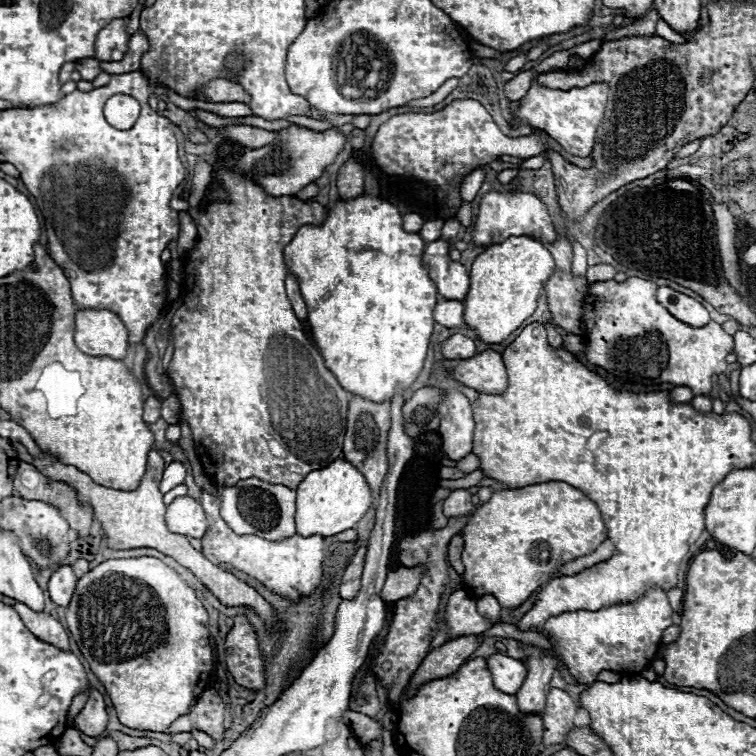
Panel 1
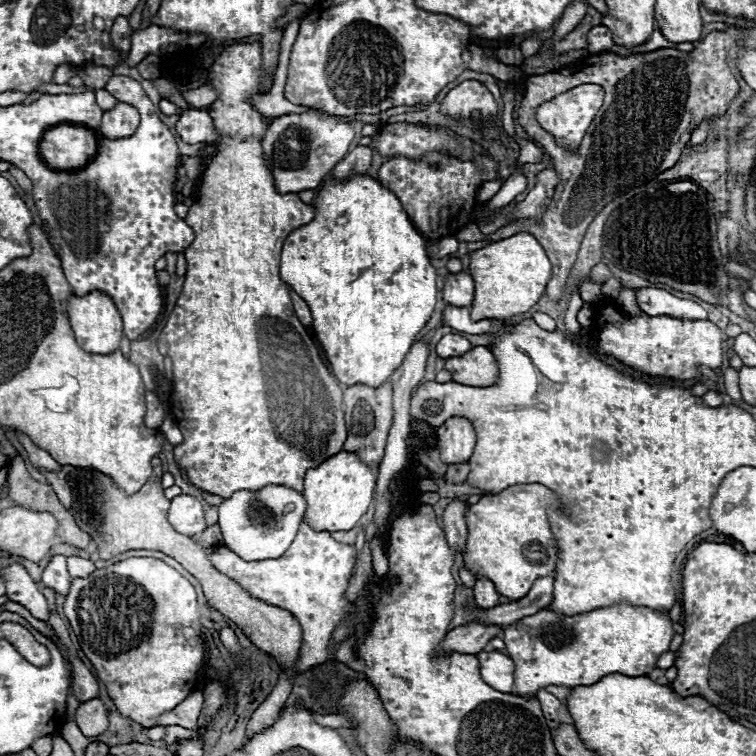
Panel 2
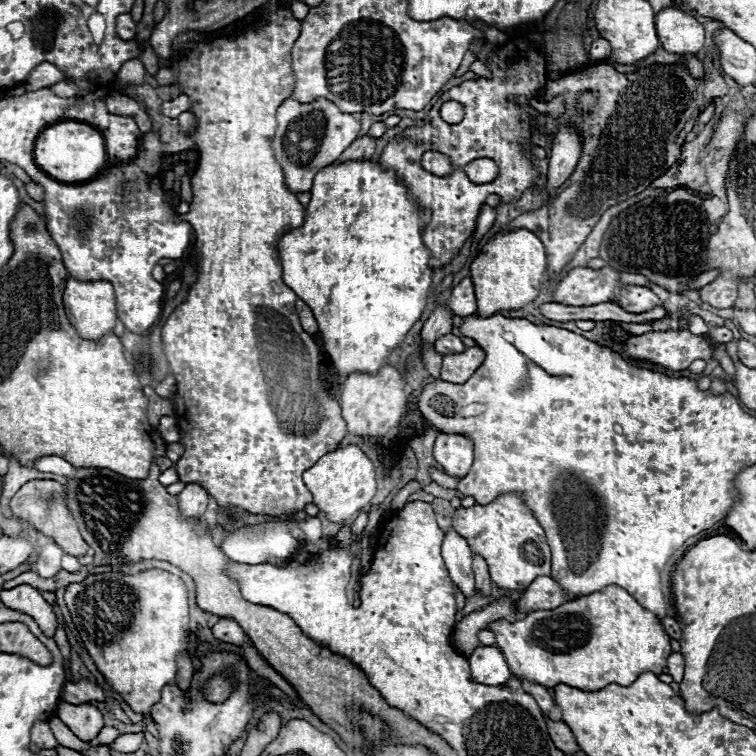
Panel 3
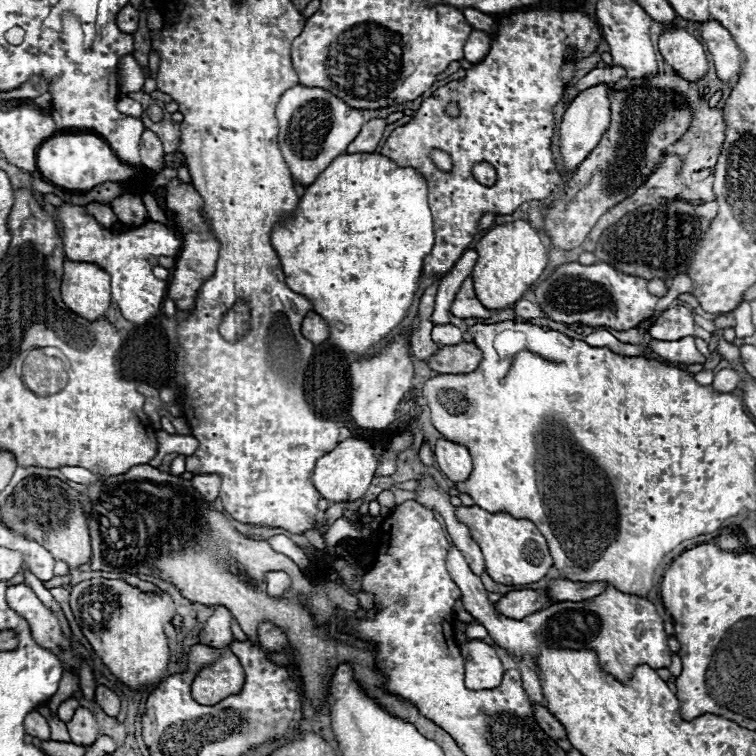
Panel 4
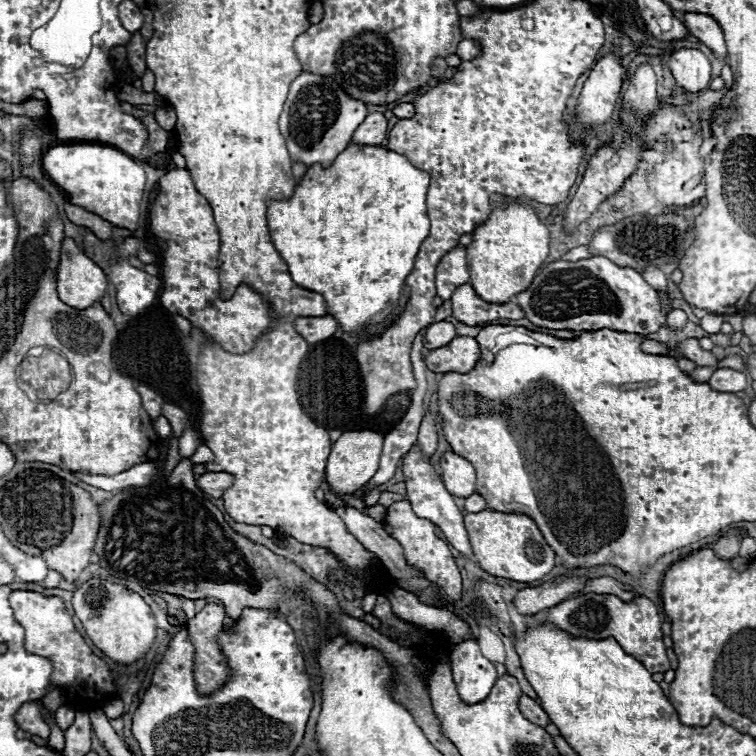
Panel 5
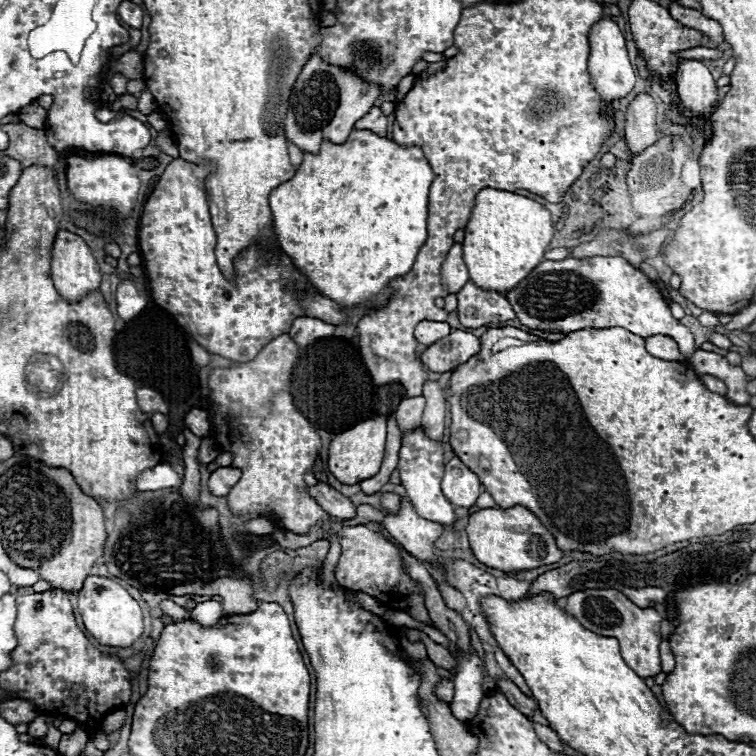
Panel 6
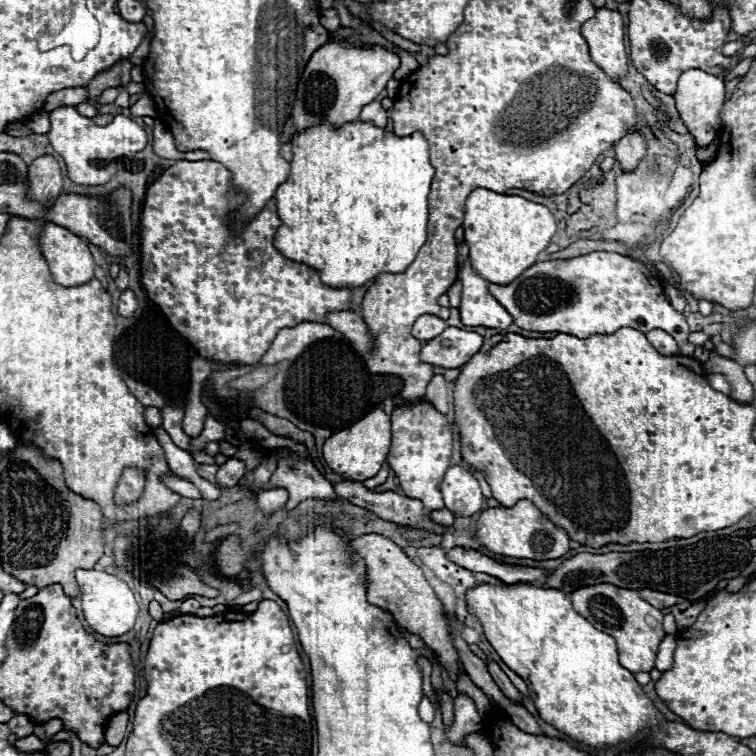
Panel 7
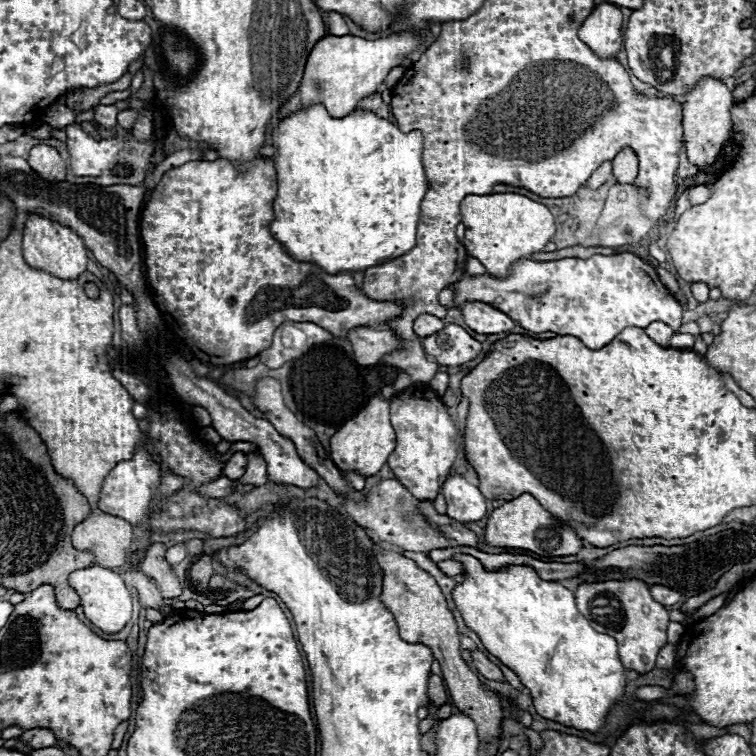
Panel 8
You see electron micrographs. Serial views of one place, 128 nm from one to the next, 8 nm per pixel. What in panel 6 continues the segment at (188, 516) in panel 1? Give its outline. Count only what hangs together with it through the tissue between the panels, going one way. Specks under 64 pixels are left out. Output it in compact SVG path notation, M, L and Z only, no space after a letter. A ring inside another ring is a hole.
M224 466L224 468L218 468L212 472L210 480L208 480L208 490L214 494L214 496L226 496L230 492L230 488L240 480L242 472L234 466Z

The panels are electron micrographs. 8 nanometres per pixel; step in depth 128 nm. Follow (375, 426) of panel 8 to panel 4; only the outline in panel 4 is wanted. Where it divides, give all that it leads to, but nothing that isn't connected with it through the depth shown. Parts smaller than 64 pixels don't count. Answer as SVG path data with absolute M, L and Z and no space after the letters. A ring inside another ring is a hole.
M346 438L332 452L328 452L326 456L322 456L316 462L312 482L318 488L318 492L322 494L322 498L326 498L332 504L346 502L346 500L358 500L368 490L368 486L374 478L376 466L378 466L378 458L374 456L374 448L366 440Z

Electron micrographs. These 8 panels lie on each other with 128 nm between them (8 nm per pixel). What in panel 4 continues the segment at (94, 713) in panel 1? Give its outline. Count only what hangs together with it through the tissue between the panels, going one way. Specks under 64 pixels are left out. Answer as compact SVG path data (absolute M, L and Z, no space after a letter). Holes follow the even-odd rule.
M78 706L72 720L66 722L70 742L76 746L90 746L98 738L98 724L88 708Z

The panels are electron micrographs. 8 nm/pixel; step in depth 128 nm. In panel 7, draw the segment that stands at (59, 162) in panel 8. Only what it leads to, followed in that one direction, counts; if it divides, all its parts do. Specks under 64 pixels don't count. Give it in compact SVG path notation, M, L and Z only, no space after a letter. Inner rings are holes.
M40 156L28 166L30 196L42 204L50 204L62 192L62 172L54 156Z

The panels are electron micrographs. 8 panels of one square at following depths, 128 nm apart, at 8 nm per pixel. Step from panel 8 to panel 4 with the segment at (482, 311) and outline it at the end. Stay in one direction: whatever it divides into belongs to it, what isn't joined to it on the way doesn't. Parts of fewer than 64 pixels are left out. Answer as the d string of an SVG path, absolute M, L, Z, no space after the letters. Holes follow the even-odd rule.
M466 278L464 284L460 286L460 290L454 296L454 302L450 306L450 312L458 318L490 318L494 314L494 310L488 310L478 302L478 298L472 290L472 278ZM518 300L514 306L510 306L514 310L514 314L518 318L524 318L524 320L530 320L530 318L540 318L544 316L544 312L540 312L540 308L536 308L536 304L528 302L528 300Z

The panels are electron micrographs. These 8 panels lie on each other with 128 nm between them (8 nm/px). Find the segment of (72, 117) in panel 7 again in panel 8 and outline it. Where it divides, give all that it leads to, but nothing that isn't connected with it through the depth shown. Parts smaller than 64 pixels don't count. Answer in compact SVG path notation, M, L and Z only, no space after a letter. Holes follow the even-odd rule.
M76 123L66 126L64 132L68 136L66 148L72 156L72 170L76 176L98 176L98 172L112 168L116 154L124 148L124 138L94 140Z

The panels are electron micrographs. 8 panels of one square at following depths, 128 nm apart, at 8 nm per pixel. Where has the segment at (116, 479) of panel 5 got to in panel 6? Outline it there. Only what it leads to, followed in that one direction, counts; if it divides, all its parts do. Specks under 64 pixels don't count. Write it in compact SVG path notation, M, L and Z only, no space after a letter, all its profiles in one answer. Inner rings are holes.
M158 464L156 468L142 472L136 480L136 488L140 492L162 490L162 488L180 488L180 486L182 486L182 478L170 464Z

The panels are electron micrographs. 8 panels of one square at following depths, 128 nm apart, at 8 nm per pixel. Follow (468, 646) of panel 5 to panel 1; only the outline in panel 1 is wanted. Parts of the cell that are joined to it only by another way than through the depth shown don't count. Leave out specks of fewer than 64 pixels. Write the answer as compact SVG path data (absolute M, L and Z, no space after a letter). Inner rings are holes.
M492 654L488 658L488 670L492 674L494 686L506 694L516 694L526 678L526 668L520 660L508 658L504 654Z

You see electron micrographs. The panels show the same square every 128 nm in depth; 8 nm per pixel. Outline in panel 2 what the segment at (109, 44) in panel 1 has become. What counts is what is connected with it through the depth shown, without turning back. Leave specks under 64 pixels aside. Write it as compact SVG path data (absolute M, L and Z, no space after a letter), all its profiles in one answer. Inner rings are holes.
M118 16L112 30L110 30L110 38L112 38L112 44L116 50L120 52L128 52L130 50L130 38L132 38L132 28L128 24L128 18L126 16Z

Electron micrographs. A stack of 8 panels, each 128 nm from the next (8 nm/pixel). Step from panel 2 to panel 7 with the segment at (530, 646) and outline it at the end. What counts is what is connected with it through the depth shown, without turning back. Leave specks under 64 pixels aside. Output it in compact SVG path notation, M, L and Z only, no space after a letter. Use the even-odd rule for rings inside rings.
M598 584L588 588L578 588L572 592L572 602L576 612L580 612L594 628L598 628L604 634L610 634L618 642L620 652L620 664L630 672L650 672L654 668L656 652L666 636L662 628L664 614L656 610L652 604L648 604L636 590L618 588L614 584Z

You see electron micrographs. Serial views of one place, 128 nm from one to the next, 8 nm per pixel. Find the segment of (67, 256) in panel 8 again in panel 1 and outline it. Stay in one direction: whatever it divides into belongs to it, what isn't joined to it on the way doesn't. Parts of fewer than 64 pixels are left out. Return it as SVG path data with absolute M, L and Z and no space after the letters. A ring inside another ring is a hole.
M104 308L76 310L76 346L90 356L122 360L128 350L128 330L118 314Z

